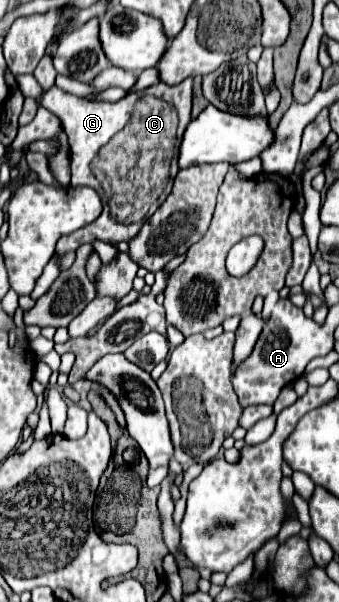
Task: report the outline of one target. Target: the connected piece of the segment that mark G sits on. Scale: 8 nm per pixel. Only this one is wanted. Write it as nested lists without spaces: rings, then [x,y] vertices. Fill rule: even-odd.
[[[30,73],[16,75],[16,83],[18,83],[18,89],[22,91],[24,97],[40,99],[42,107],[46,107],[48,111],[52,111],[54,115],[60,117],[62,129],[68,135],[68,145],[70,145],[70,171],[72,171],[70,185],[76,187],[76,185],[94,183],[94,187],[98,187],[98,181],[96,181],[96,177],[92,177],[92,171],[90,171],[92,157],[98,153],[98,149],[102,145],[106,145],[128,123],[128,117],[130,117],[136,101],[147,91],[129,91],[126,97],[122,97],[122,99],[114,101],[114,103],[90,103],[90,101],[86,101],[82,97],[64,93],[64,91],[60,91],[56,87],[48,89],[48,93],[40,93],[40,85],[36,85],[36,79]]]

